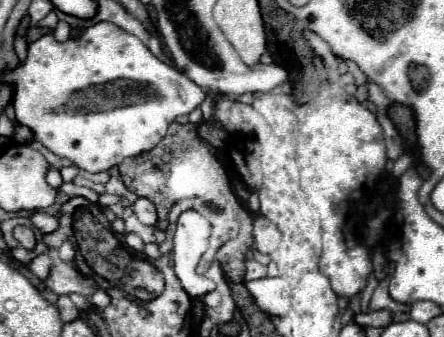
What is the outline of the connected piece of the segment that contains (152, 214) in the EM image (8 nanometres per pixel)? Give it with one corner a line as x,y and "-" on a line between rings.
138,198
136,204
132,206
132,210
134,210
134,214
138,216
138,220
140,220
142,224
156,226
158,214
156,214
156,206
154,206
152,200
148,200
148,198

